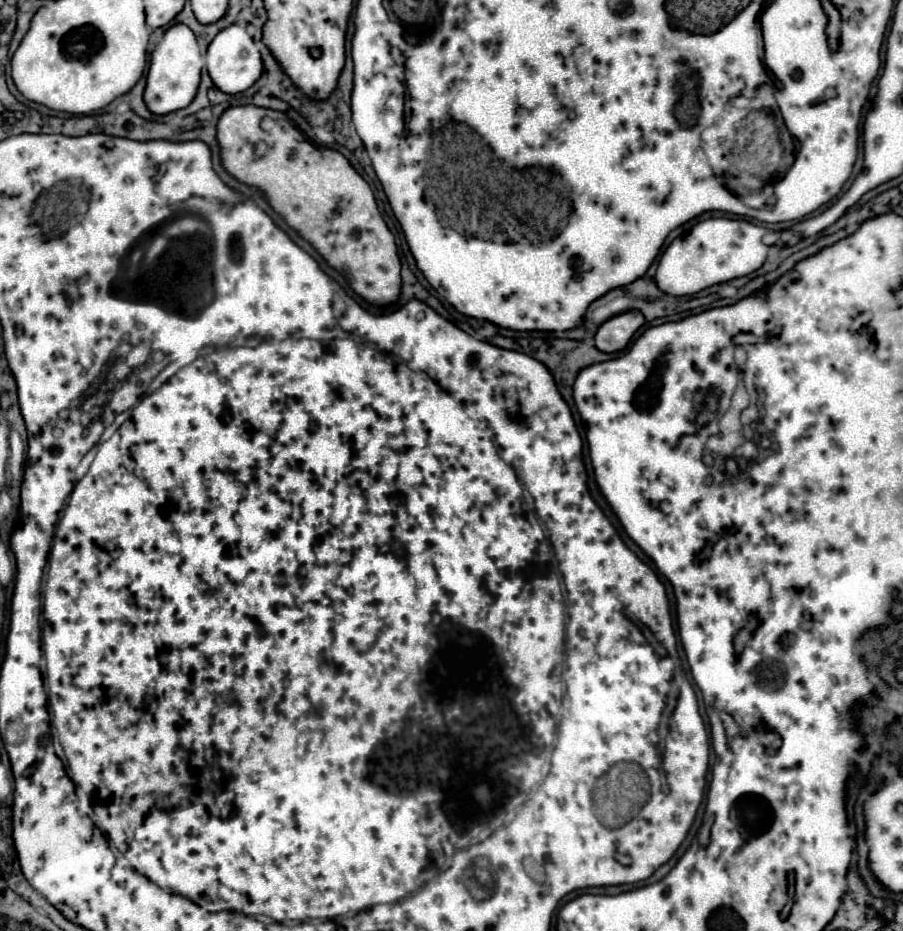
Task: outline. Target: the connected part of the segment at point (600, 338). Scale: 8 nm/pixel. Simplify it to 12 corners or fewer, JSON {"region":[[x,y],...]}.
{"region":[[639,310],[617,314],[597,330],[601,352],[619,352],[643,324]]}

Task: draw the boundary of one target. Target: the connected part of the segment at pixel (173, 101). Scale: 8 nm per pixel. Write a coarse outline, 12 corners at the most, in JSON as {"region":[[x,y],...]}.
{"region":[[171,26],[151,54],[143,100],[161,116],[199,88],[195,34]]}

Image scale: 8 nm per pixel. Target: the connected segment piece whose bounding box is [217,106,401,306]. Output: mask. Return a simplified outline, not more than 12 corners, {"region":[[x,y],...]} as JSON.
{"region":[[231,106],[221,164],[349,274],[401,296],[401,262],[343,154],[295,140],[281,112]]}

